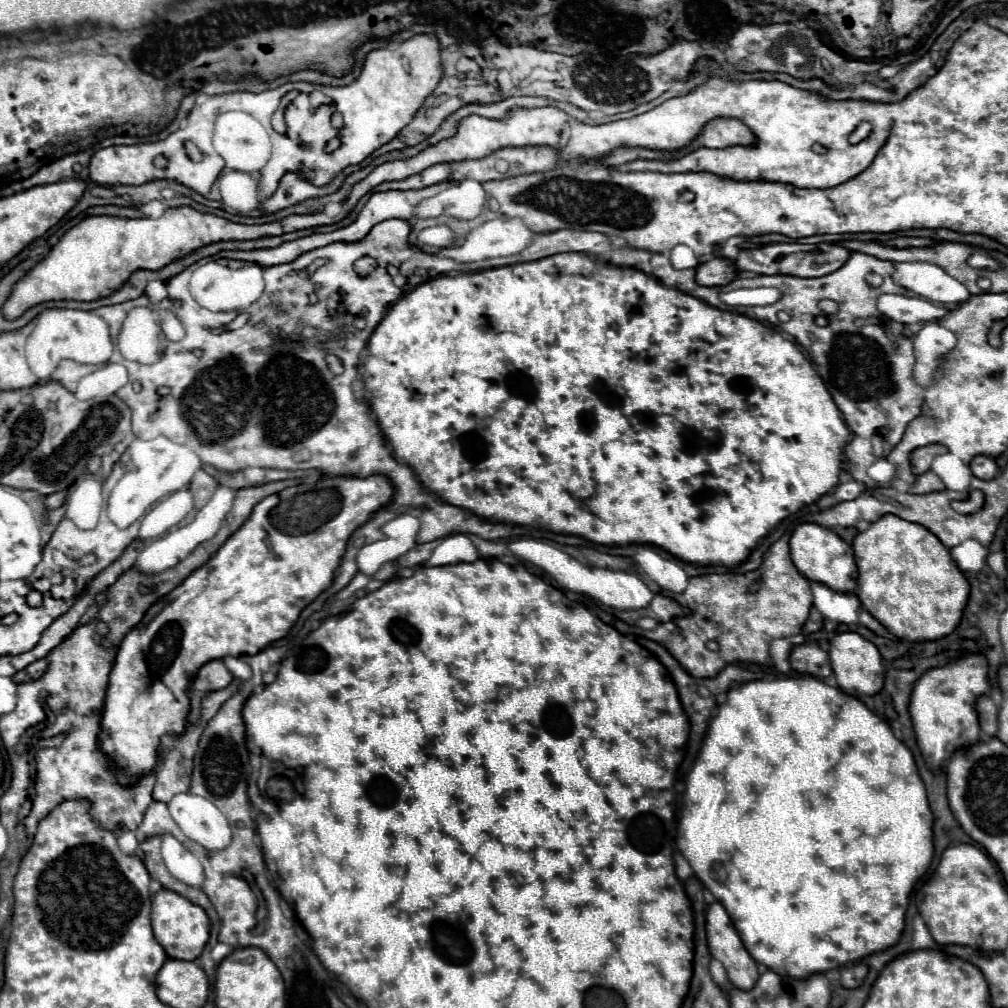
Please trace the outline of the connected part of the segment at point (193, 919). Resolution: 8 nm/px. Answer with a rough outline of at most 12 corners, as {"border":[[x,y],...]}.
{"border":[[162,888],[152,898],[154,938],[168,958],[196,960],[210,920]]}

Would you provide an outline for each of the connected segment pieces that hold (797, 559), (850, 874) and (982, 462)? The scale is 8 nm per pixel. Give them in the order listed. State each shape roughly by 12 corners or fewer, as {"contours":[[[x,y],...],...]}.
{"contours":[[[800,524],[790,556],[808,580],[856,590],[852,548],[832,530]],[[814,676],[730,688],[676,846],[806,980],[900,940],[912,752]],[[976,456],[970,462],[972,474],[992,480],[998,474],[994,458]]]}

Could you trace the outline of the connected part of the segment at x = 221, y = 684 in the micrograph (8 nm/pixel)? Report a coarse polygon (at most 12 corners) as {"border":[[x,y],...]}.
{"border":[[222,660],[200,668],[192,690],[214,692],[232,682]]}

